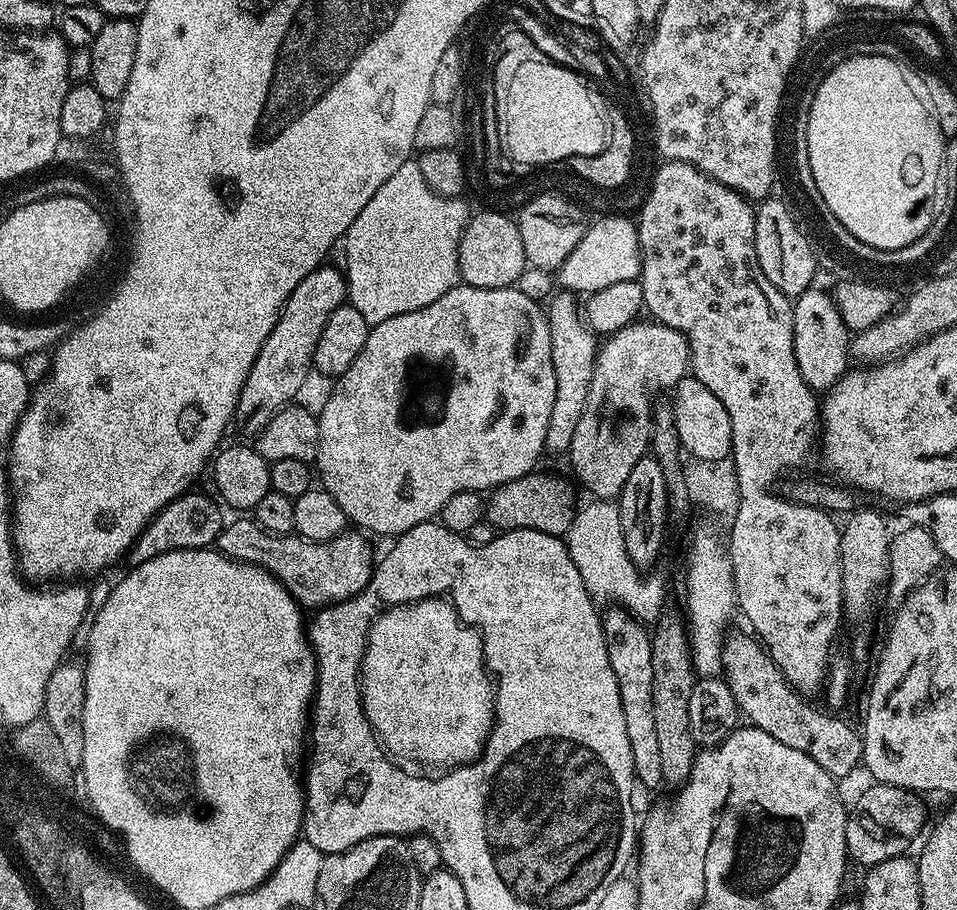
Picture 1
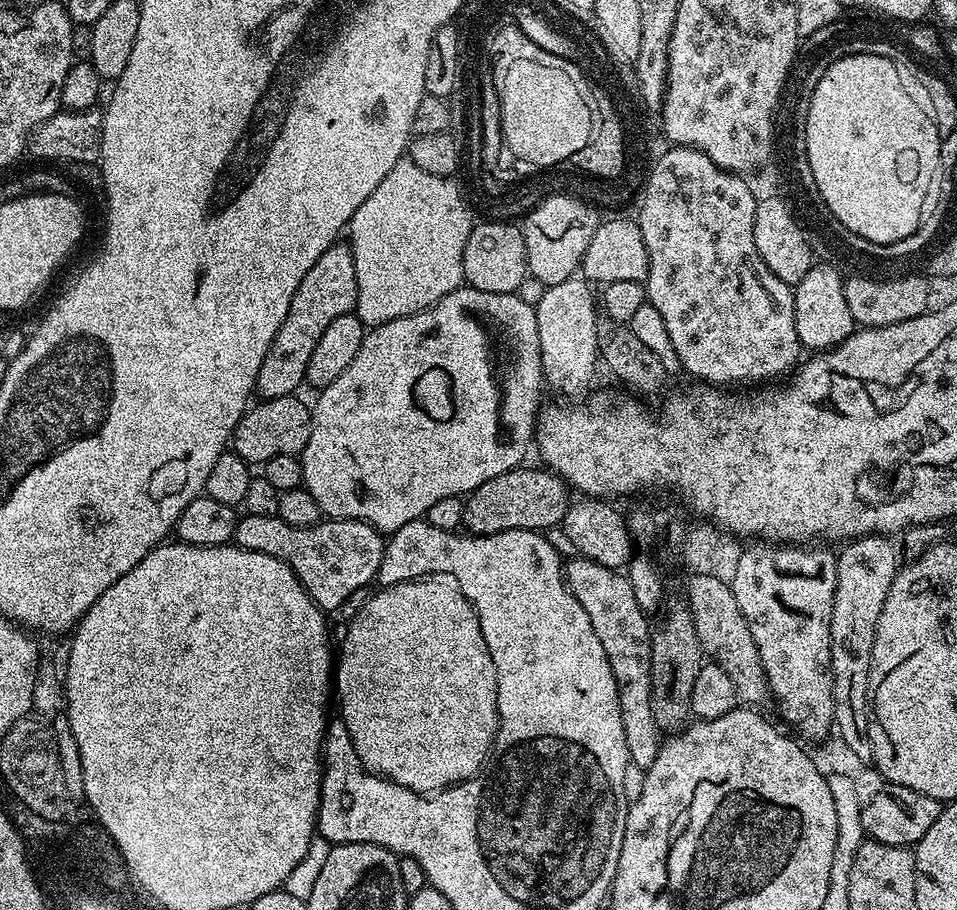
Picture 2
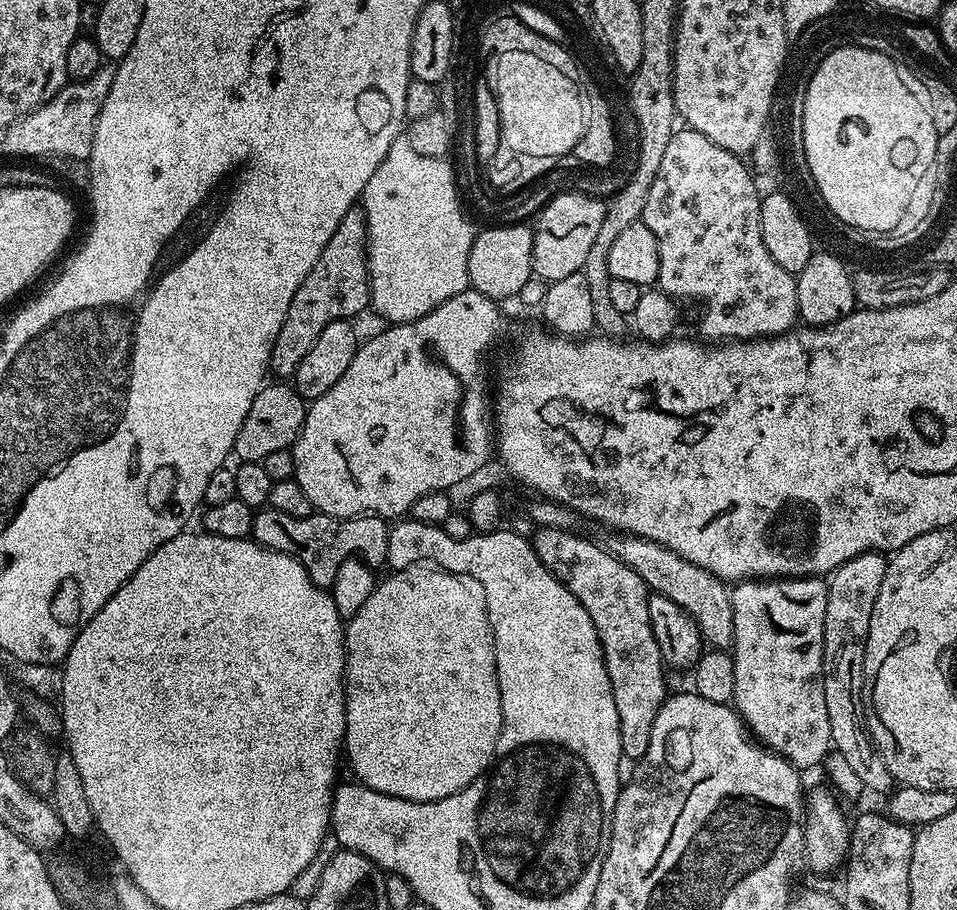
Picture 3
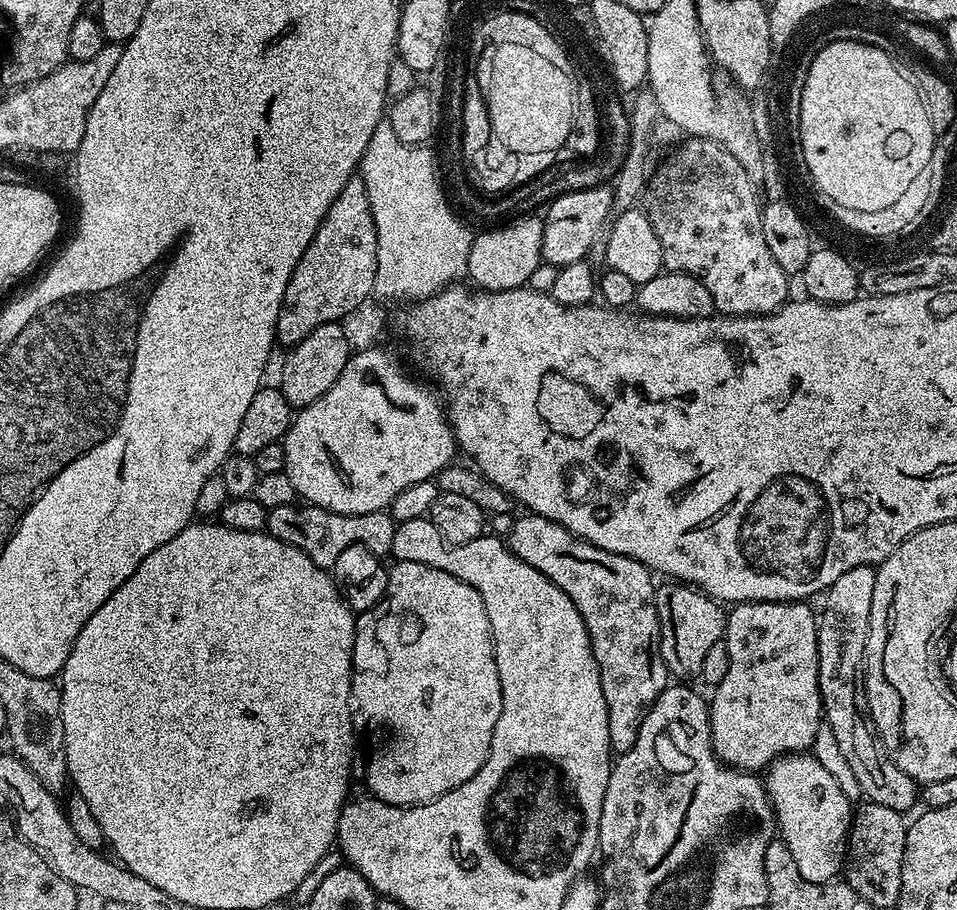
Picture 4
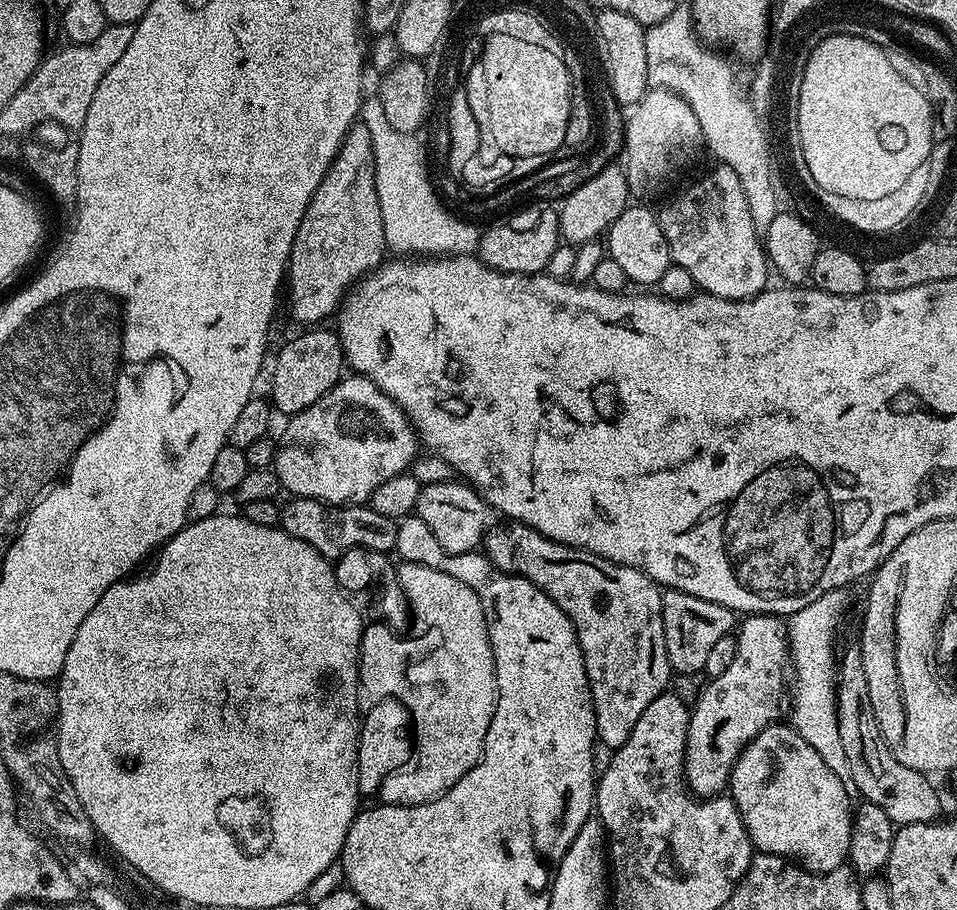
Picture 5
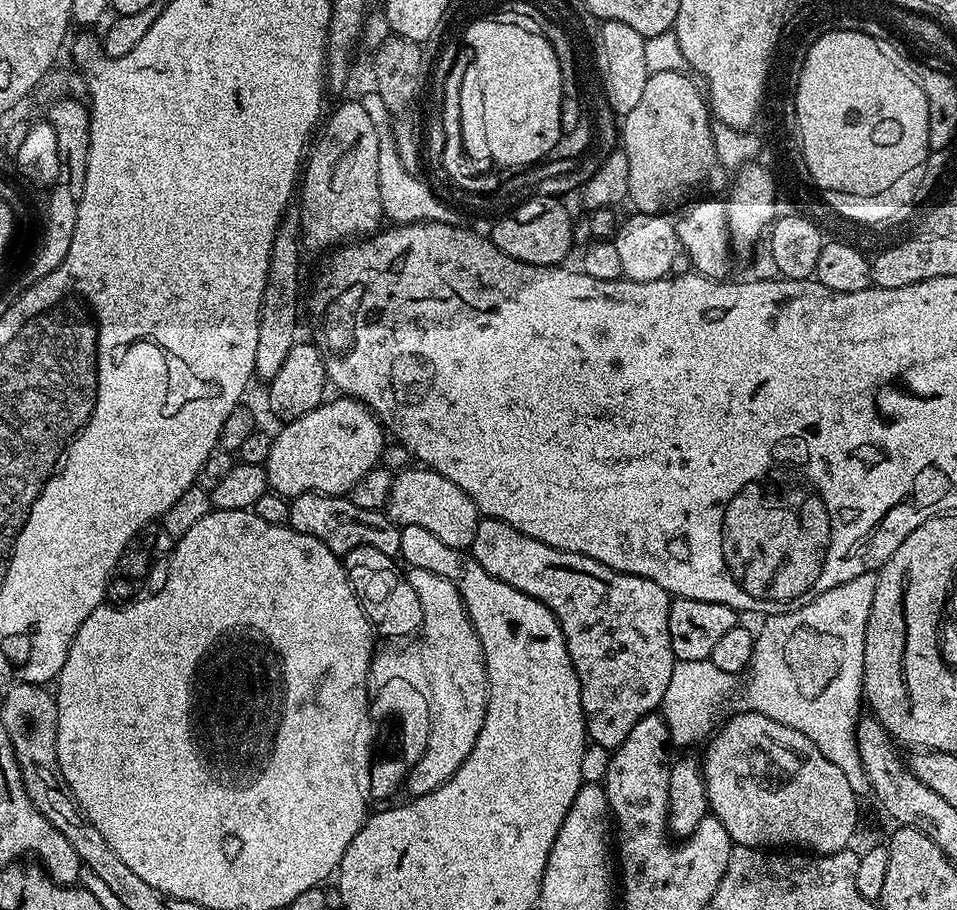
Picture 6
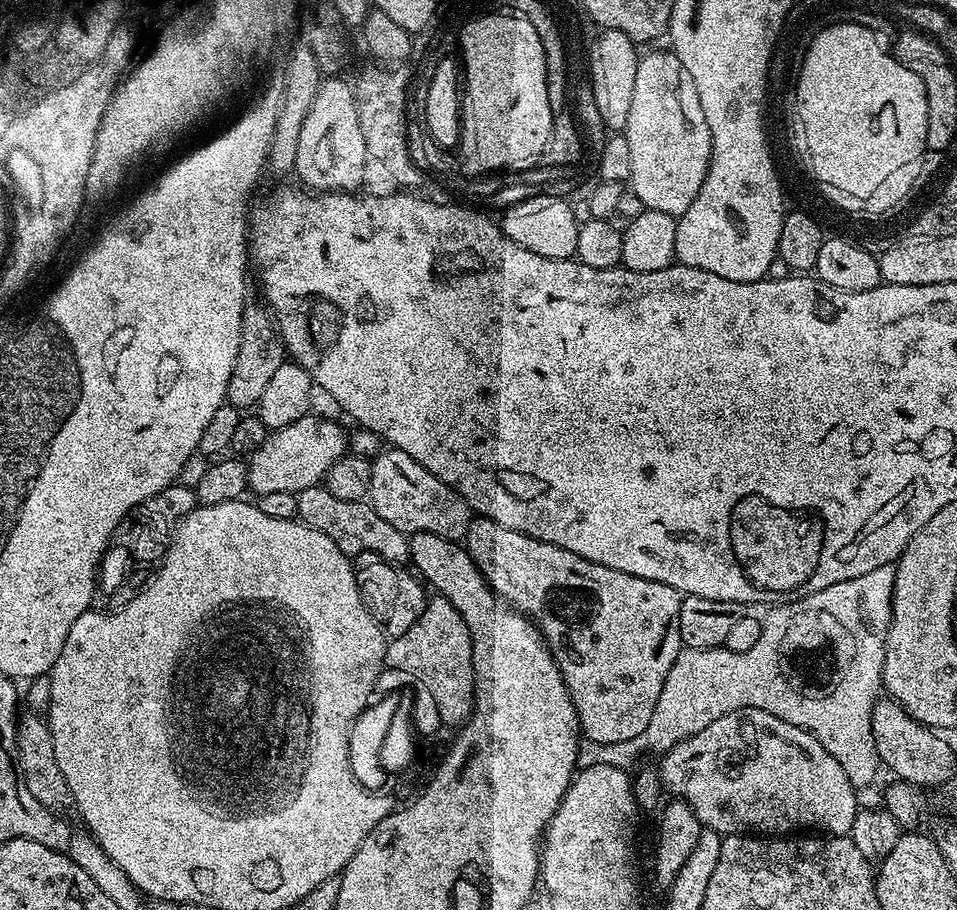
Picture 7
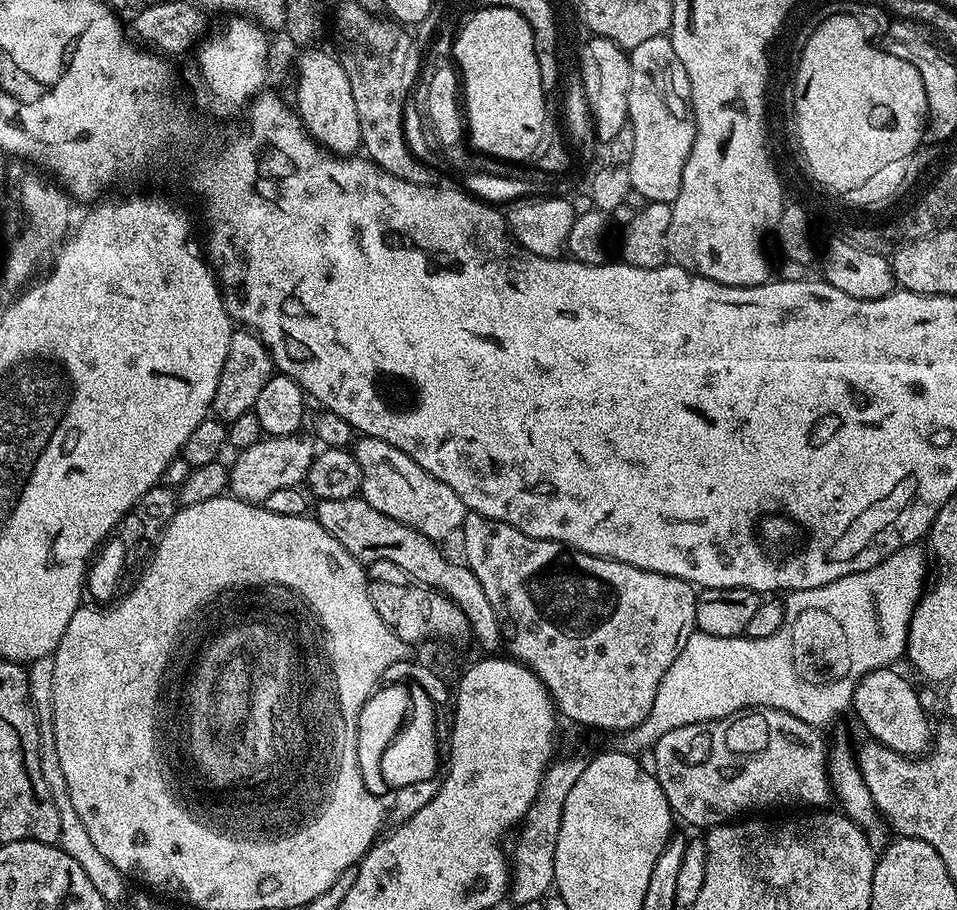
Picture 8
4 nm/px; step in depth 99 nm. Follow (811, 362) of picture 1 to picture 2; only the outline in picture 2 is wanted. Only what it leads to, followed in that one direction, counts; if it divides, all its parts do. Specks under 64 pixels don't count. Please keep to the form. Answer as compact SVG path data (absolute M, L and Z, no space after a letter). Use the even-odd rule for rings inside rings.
M823 262L813 263L806 278L794 285L794 326L801 345L808 350L837 348L857 327L856 319L846 306L845 277L840 271Z

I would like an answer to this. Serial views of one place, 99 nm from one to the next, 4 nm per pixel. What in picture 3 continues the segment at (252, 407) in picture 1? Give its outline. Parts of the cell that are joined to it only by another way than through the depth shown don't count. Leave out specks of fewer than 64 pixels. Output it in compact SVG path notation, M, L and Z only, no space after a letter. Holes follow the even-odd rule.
M353 210L338 222L338 230L330 234L330 242L322 250L318 262L314 262L314 270L306 274L302 286L298 286L298 294L294 294L294 302L290 302L290 310L286 310L286 318L282 322L282 330L278 330L278 338L270 354L270 372L276 378L295 377L302 358L306 358L310 346L335 320L351 321L352 316L359 314L363 308L369 307L368 298L368 224L364 221L363 211Z

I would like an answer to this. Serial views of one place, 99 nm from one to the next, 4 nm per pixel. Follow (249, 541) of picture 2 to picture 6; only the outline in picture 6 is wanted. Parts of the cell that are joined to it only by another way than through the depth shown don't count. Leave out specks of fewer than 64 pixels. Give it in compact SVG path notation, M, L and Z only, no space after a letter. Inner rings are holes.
M321 492L298 494L291 497L288 509L289 528L302 534L310 534L310 538L318 538L318 542L325 544L341 558L358 546L374 546L374 550L382 550L382 554L399 557L400 528L383 511L354 506L354 502L347 495L327 496Z

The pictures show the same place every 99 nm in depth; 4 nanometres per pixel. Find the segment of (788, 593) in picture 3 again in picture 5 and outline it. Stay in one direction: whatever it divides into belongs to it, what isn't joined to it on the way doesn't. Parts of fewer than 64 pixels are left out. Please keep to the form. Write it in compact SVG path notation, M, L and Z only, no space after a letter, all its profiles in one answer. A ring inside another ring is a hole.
M748 614L739 621L735 629L736 649L734 662L730 662L722 674L711 677L708 685L700 692L700 697L690 708L688 718L688 737L684 747L684 779L688 782L688 791L697 798L719 796L729 787L732 770L739 760L742 750L748 747L763 728L770 728L781 719L780 707L786 704L786 680L784 684L784 668L789 667L790 651L788 625L779 616Z

